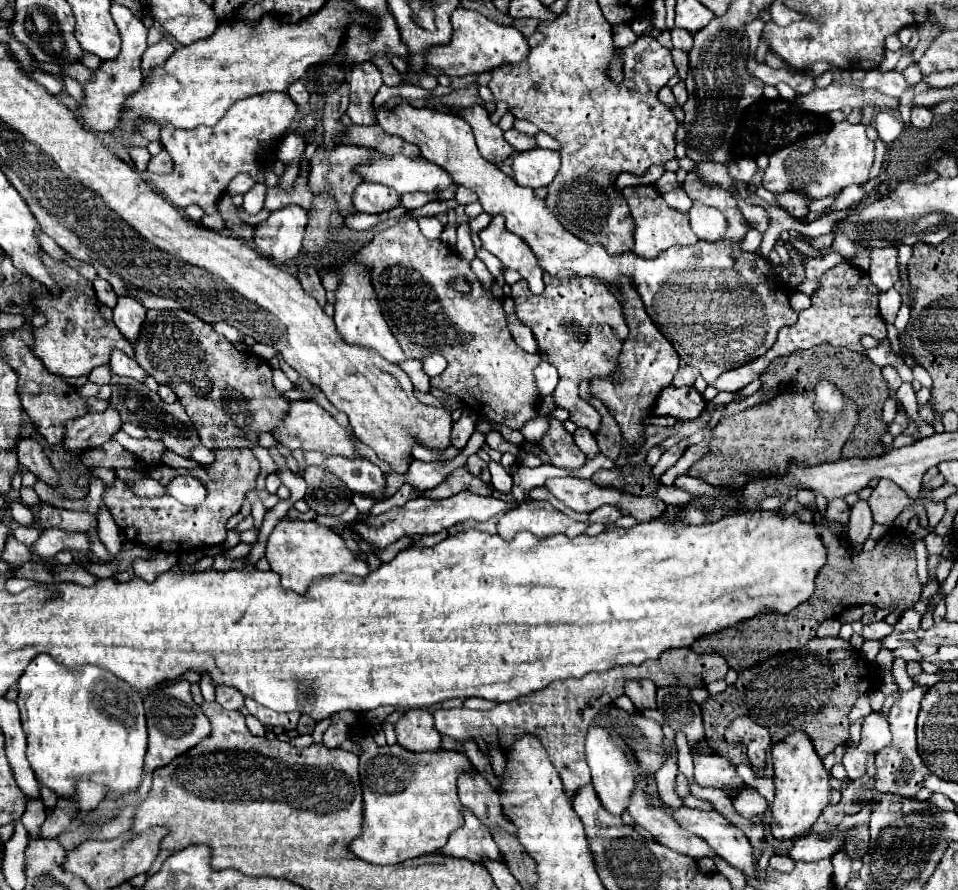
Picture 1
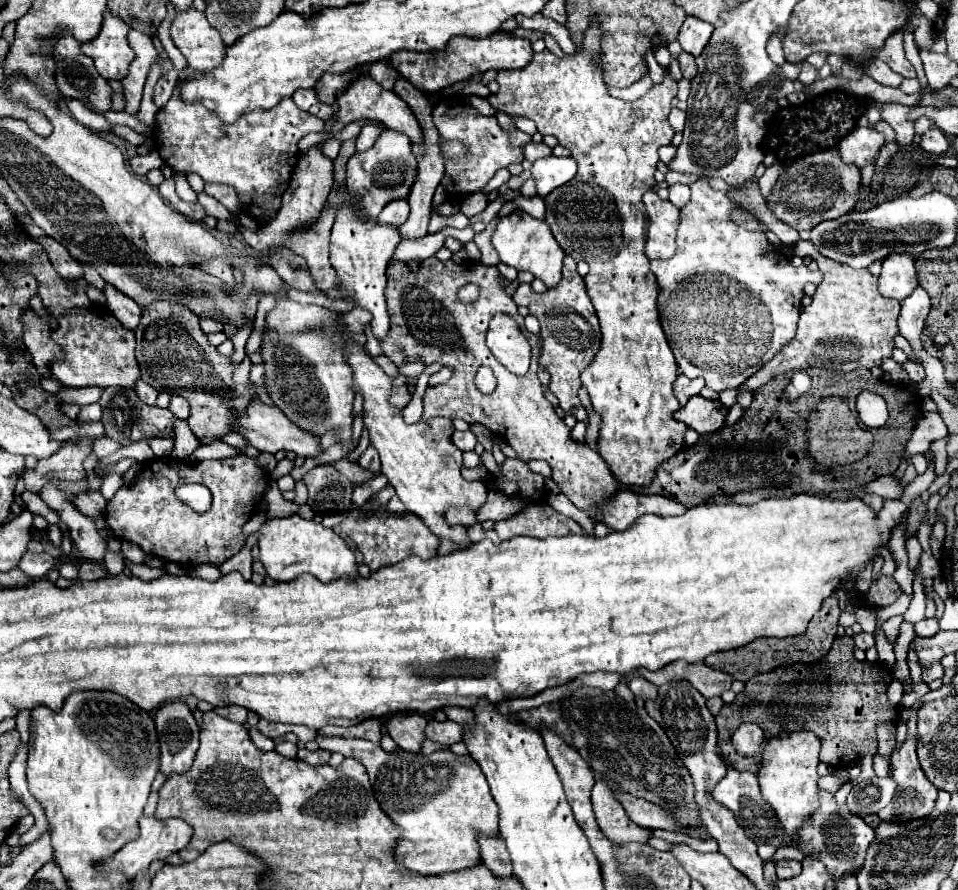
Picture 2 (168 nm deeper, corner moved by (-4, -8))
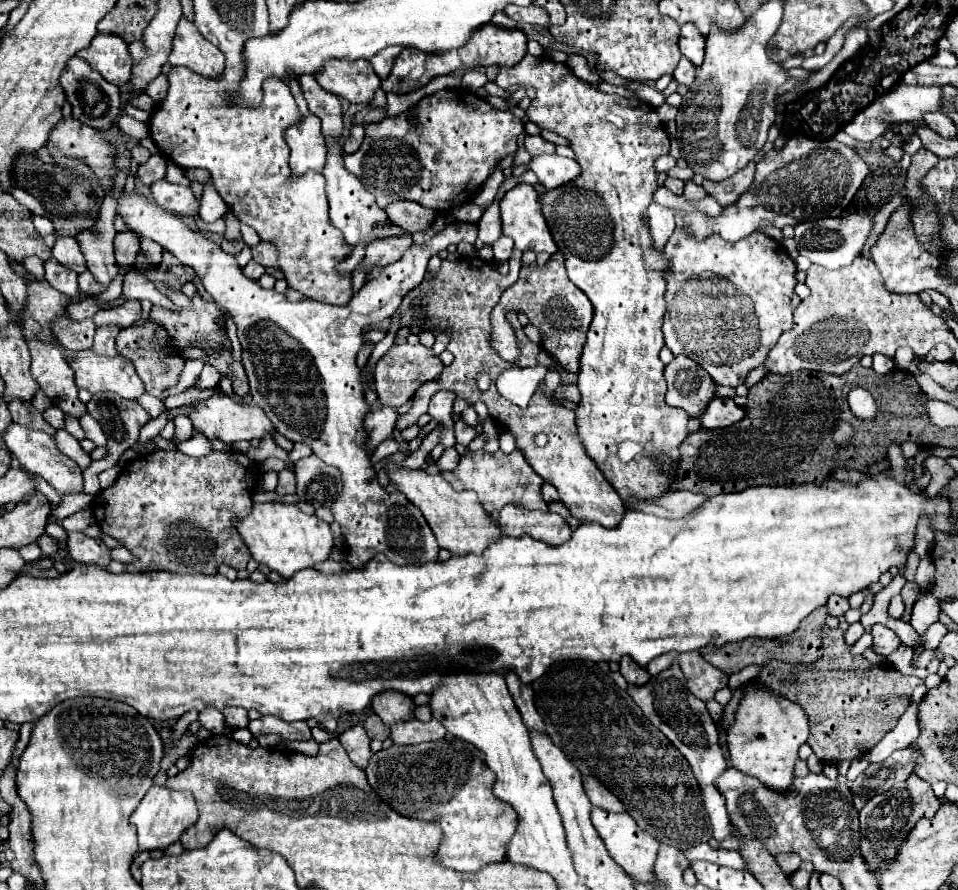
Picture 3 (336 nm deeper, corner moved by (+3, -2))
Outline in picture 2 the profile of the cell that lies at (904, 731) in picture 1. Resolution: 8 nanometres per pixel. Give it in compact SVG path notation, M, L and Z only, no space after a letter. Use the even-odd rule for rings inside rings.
M908 736L902 746L898 746L892 756L890 756L890 778L898 784L896 786L896 794L892 798L892 802L878 812L878 816L882 820L892 820L892 822L906 822L906 820L914 820L914 818L924 818L934 810L936 798L938 798L938 788L932 786L932 782L928 782L924 778L924 772L920 770L920 762L916 756L916 738Z

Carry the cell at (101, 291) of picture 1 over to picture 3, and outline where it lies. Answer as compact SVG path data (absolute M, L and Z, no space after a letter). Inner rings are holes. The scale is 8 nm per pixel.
M57 236L57 242L53 246L53 256L59 264L75 270L77 274L85 272L87 266L85 266L85 258L79 250L79 244L75 238L69 238L69 236Z

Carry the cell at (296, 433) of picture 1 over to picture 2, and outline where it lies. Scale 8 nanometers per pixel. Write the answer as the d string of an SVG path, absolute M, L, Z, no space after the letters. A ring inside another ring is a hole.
M252 402L252 406L248 406L246 416L236 420L236 432L248 438L248 442L256 446L260 452L276 454L284 450L284 452L294 452L296 456L304 456L304 458L316 458L324 452L320 446L320 436L308 434L306 430L298 430L296 424L288 420L288 416L278 406L266 406L262 402Z

